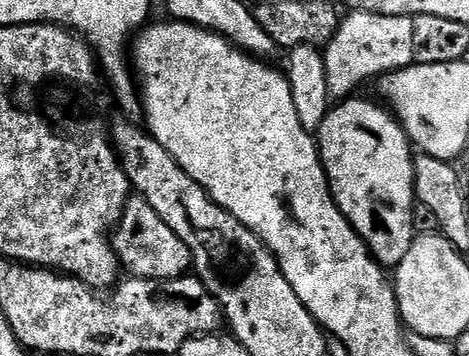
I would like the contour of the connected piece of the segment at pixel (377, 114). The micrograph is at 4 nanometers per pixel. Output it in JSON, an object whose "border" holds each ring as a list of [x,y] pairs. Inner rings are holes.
{"border":[[[344,99],[327,113],[317,133],[319,157],[323,160],[327,181],[331,184],[331,194],[335,204],[343,211],[343,217],[354,226],[355,232],[380,264],[397,266],[405,254],[409,254],[411,243],[417,235],[413,222],[413,210],[417,203],[415,160],[411,156],[413,145],[407,139],[403,125],[382,103],[370,104],[367,100],[355,99]]]}

